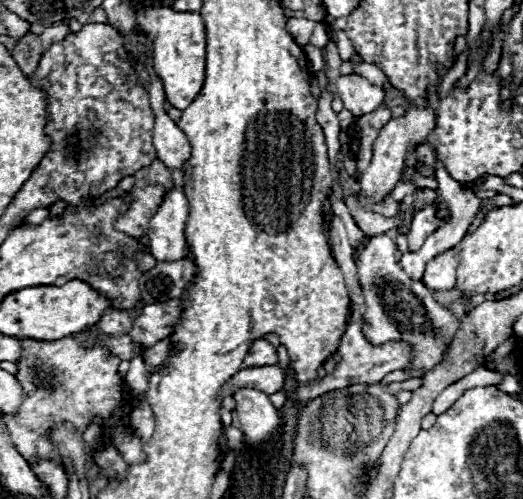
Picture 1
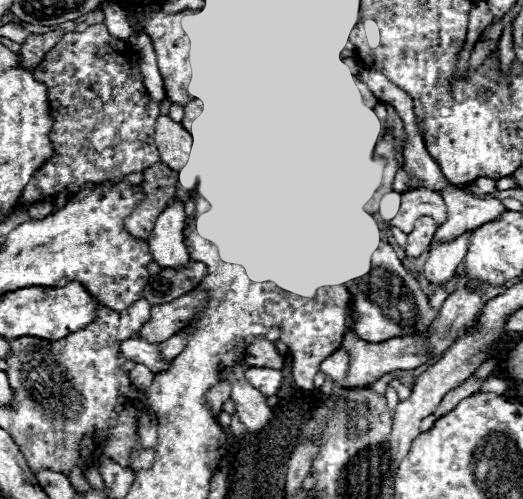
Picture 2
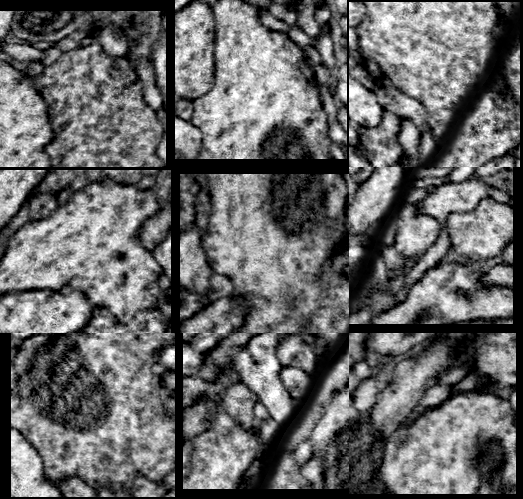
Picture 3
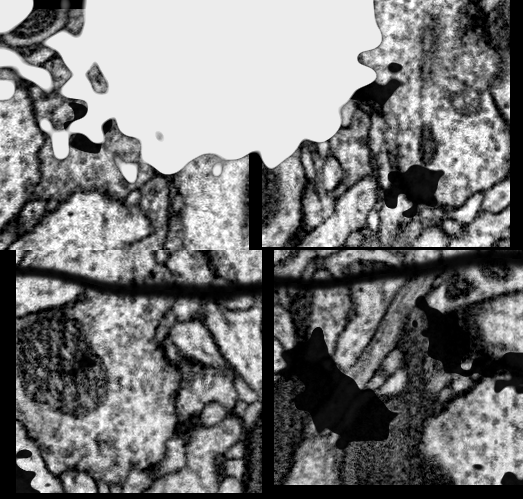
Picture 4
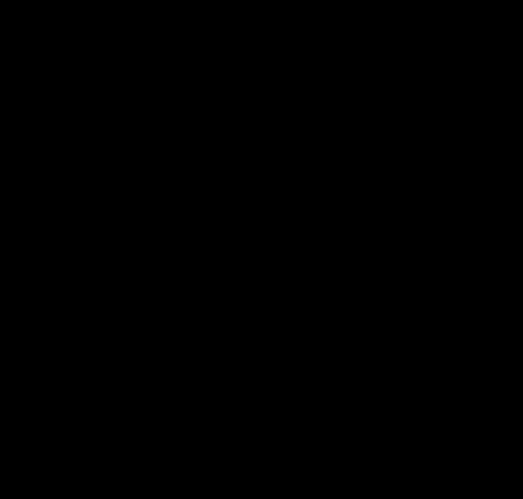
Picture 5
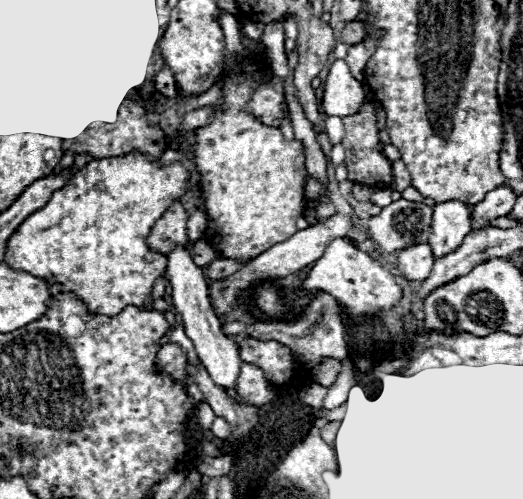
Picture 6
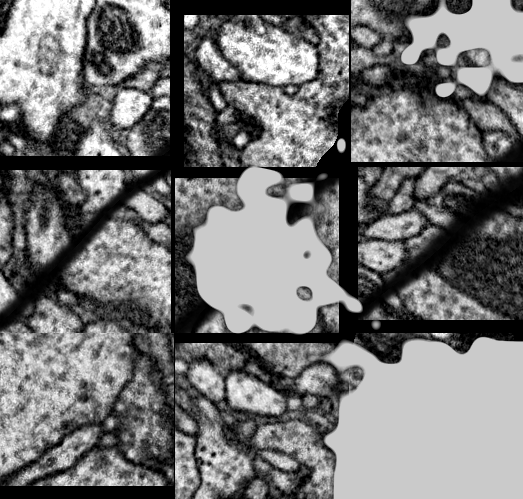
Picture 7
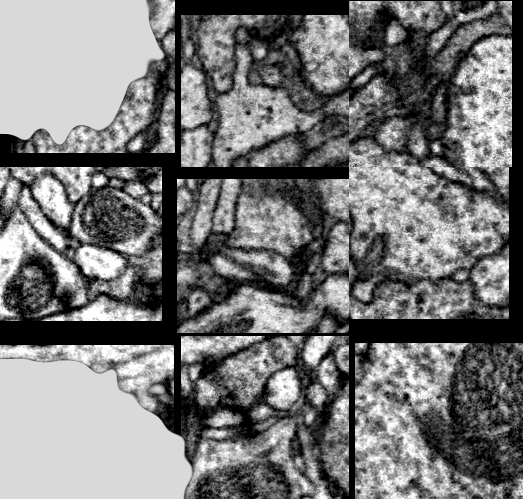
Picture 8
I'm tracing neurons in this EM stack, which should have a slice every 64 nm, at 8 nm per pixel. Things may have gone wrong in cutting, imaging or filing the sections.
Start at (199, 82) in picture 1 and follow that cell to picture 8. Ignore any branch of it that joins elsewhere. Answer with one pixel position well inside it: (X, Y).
(327, 46)

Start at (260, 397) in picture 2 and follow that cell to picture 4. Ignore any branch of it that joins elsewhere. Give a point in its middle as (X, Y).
(239, 336)

